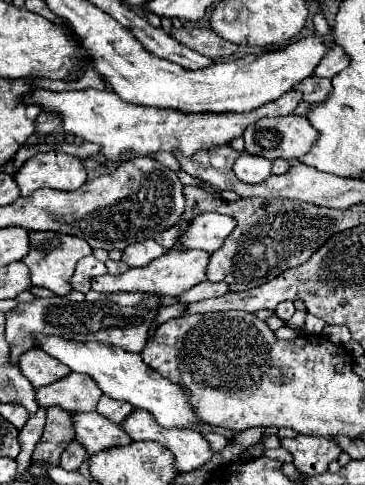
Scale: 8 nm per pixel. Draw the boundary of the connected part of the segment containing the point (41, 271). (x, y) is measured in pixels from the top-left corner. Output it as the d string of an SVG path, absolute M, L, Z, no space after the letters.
M31 231L29 239L31 239L31 251L27 257L23 257L23 263L27 265L27 269L31 273L33 285L45 287L59 297L67 297L73 291L71 277L75 273L75 265L81 257L91 255L91 247L87 245L87 241L83 241L79 237L53 233L53 231Z

